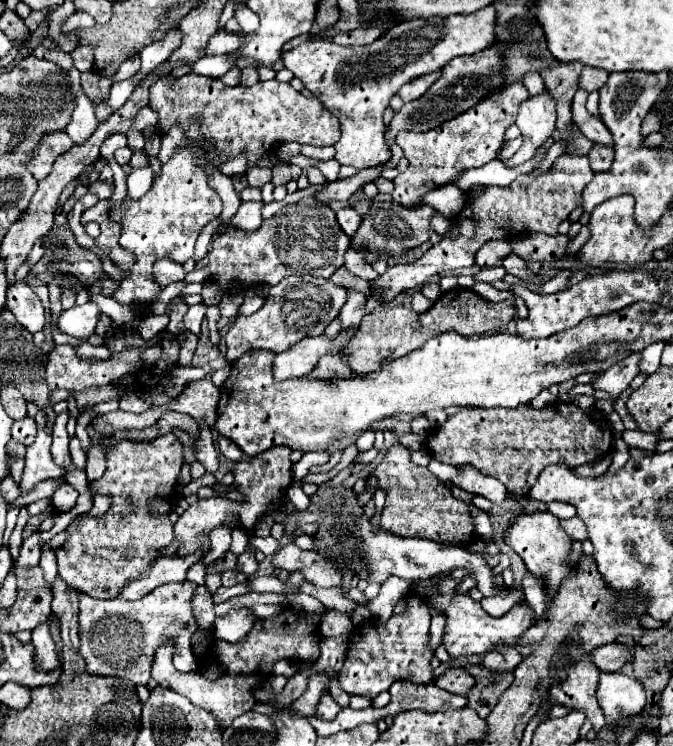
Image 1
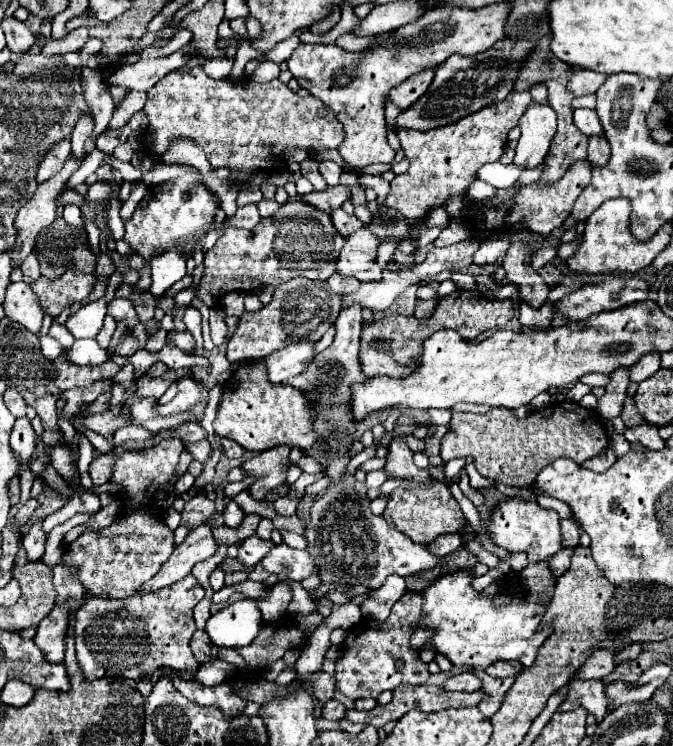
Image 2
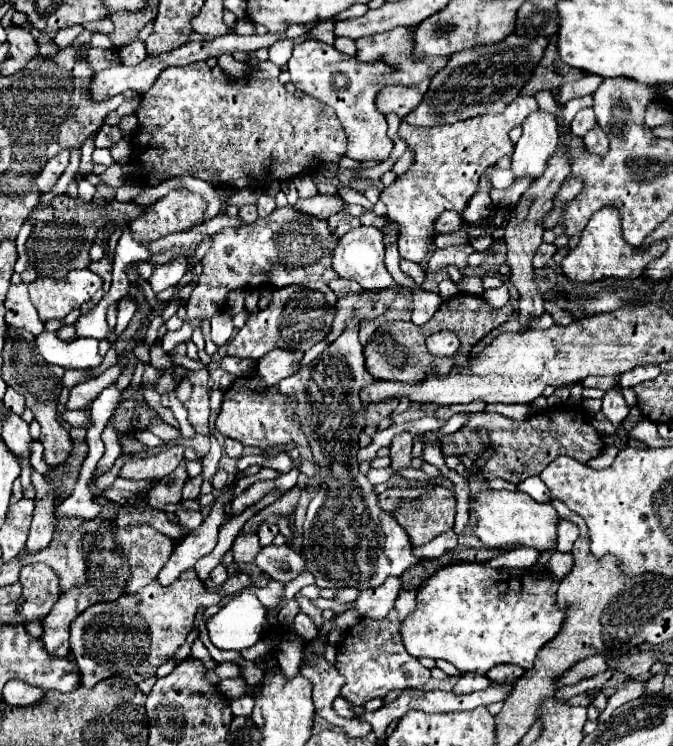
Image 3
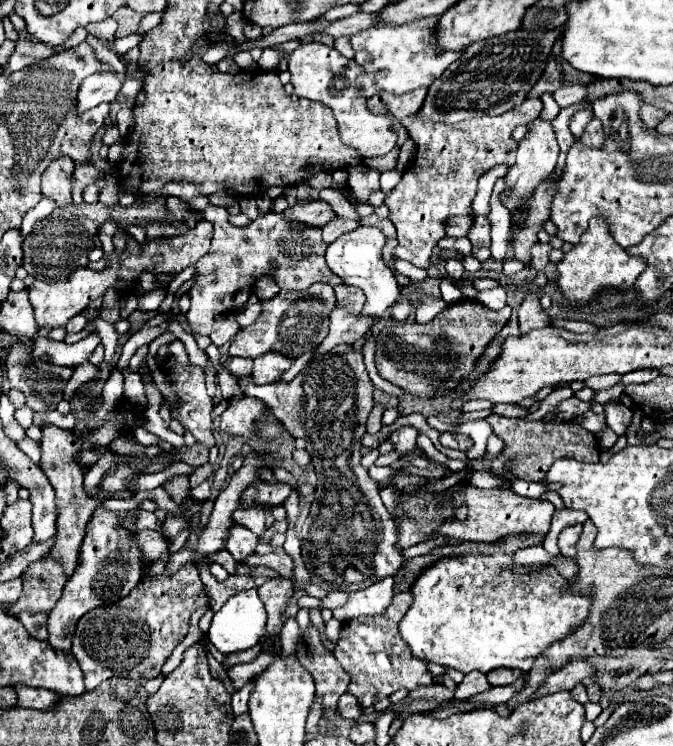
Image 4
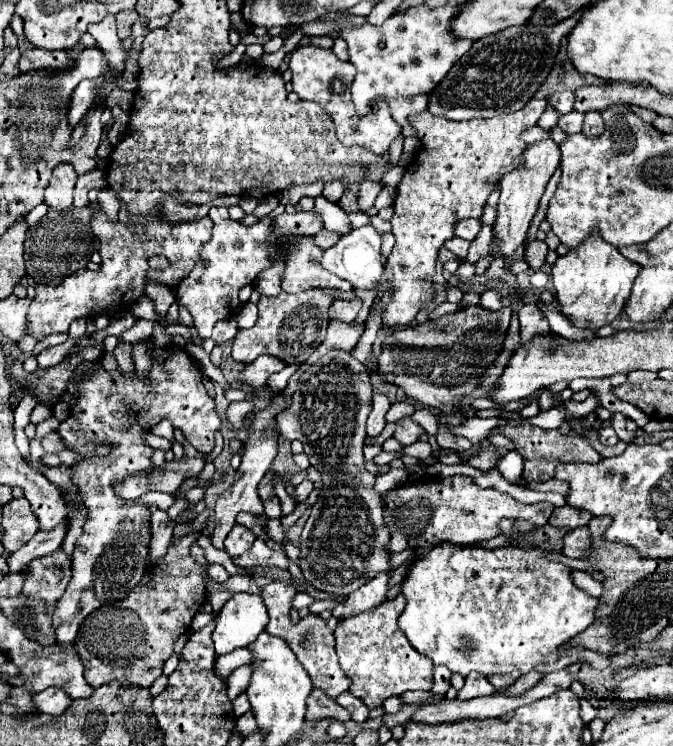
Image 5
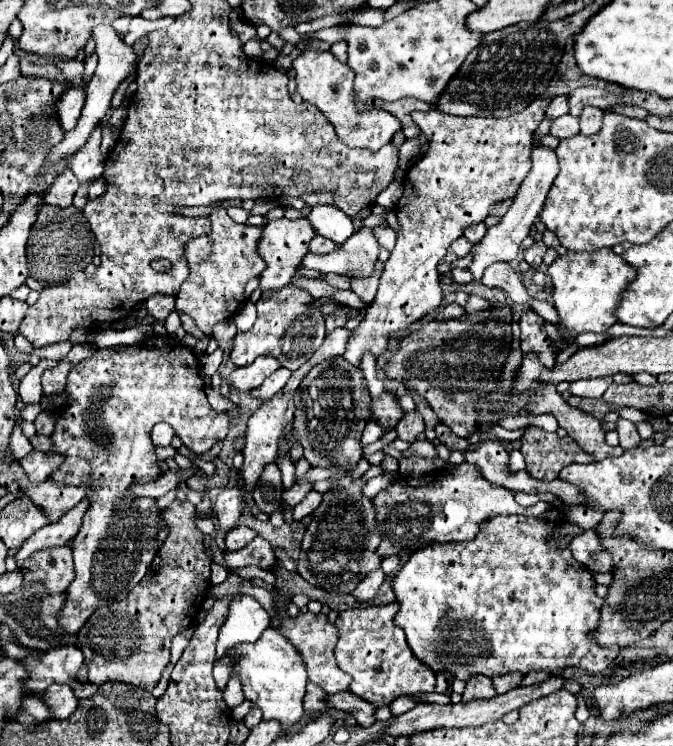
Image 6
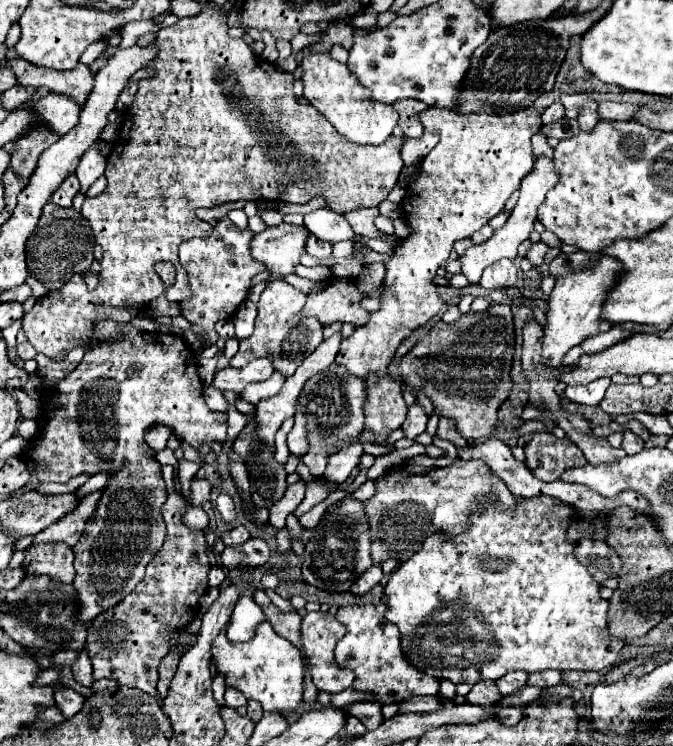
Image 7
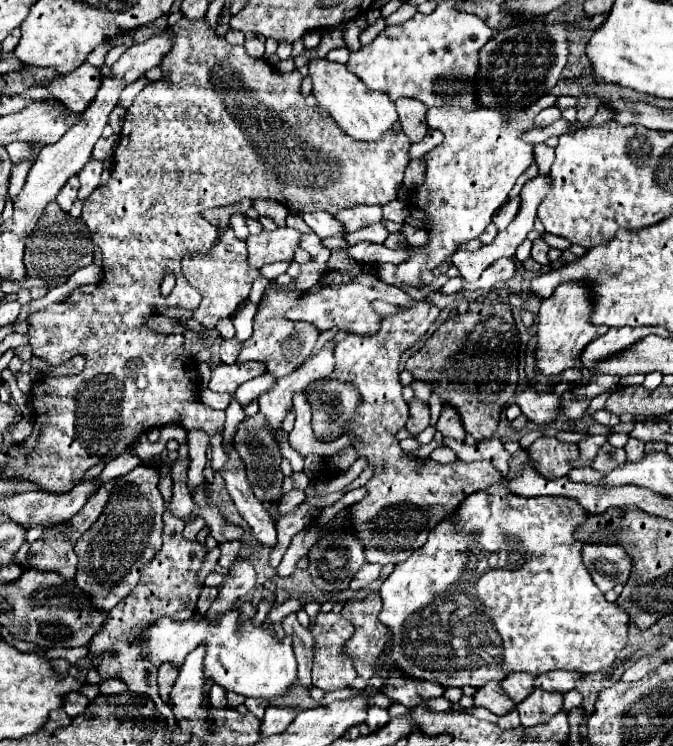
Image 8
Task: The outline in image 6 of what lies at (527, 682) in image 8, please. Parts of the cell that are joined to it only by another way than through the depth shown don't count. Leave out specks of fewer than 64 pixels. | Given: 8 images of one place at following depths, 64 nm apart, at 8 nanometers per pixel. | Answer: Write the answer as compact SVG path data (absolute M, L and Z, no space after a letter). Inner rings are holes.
M510 672L510 674L504 674L504 676L492 678L492 684L494 684L494 688L496 688L498 694L504 694L504 692L516 688L520 684L520 680L522 680L520 672Z

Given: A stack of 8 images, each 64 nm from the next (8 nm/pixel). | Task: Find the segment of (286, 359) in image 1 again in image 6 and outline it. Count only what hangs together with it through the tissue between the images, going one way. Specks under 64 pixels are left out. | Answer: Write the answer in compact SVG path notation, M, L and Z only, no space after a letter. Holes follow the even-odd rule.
M260 356L252 364L236 368L230 374L230 386L234 386L236 390L254 390L254 388L260 388L262 382L274 370L278 370L278 368L280 368L280 364L278 364L276 358L272 358L272 356Z

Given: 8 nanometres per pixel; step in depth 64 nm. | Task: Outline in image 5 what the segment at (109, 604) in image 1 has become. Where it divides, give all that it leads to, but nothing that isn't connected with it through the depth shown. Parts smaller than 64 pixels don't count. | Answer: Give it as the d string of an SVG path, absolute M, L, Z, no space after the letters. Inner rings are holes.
M198 532L188 534L180 542L172 542L168 548L168 554L160 560L158 566L152 566L150 570L160 570L158 576L152 574L152 578L142 580L128 596L128 606L102 606L96 612L88 614L84 624L80 626L80 634L76 636L76 650L80 652L80 660L84 660L84 678L92 688L98 688L108 682L128 682L134 686L150 688L152 682L162 674L164 662L174 654L174 642L186 634L190 628L190 622L194 614L200 610L200 606L206 602L206 588L204 588L204 570L200 564L196 564L190 556L190 546L198 538Z

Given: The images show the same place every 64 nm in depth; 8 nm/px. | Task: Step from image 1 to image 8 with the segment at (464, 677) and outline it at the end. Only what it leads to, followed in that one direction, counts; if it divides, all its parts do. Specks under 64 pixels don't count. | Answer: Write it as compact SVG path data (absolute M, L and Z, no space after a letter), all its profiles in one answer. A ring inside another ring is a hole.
M488 682L486 686L478 688L472 698L474 698L474 706L484 706L494 714L506 714L516 708L516 704L500 688L500 682Z

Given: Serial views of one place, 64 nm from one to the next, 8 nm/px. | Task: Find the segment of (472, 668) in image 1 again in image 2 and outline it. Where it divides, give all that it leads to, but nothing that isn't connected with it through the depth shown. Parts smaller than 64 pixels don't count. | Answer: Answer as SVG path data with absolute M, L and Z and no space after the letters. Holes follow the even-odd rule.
M474 670L474 674L480 678L482 682L482 692L488 692L488 700L484 700L484 704L478 704L480 712L490 718L498 708L500 708L500 702L504 698L504 692L512 686L514 678L492 678L488 676L486 672L480 672L480 670Z

